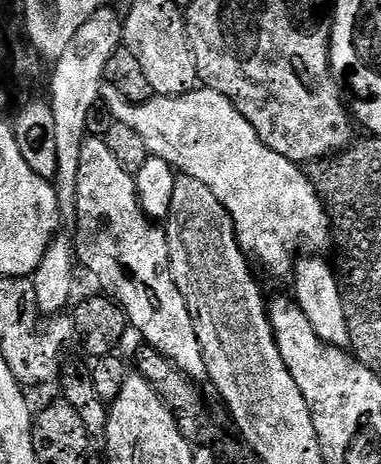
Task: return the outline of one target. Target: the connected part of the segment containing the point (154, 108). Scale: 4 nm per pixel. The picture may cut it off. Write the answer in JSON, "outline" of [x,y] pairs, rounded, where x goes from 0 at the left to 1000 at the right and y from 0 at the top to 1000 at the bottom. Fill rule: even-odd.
{"outline":[[[276,181],[265,216],[304,265],[344,272],[375,295],[394,336],[428,341],[467,373],[522,384],[575,427],[612,474],[633,541],[696,569],[711,593],[766,588],[769,541],[787,526],[814,526],[822,539],[866,532],[864,463],[803,364],[722,332],[585,203],[528,185],[478,207],[404,205],[381,224],[346,224],[302,185]]]}

